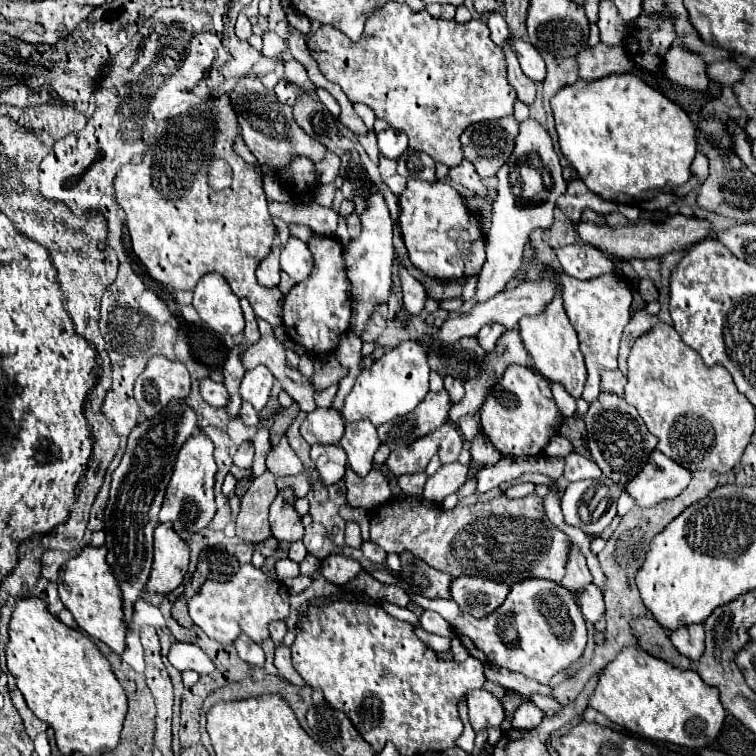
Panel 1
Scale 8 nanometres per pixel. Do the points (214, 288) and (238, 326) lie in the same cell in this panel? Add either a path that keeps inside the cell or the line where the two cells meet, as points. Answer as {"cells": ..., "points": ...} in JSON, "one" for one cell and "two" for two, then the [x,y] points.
{"cells":"one","points":[[229,307]]}

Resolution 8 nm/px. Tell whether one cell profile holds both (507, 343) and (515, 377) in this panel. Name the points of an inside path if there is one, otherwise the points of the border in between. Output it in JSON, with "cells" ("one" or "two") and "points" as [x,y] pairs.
{"cells":"two","points":[[479,412],[484,403],[484,398],[487,398],[489,391],[501,381],[508,366],[527,366],[531,364]]}

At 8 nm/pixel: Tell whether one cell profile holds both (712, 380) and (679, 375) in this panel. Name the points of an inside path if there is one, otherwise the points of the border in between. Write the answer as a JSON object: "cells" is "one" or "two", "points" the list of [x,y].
{"cells":"one","points":[[686,389]]}

